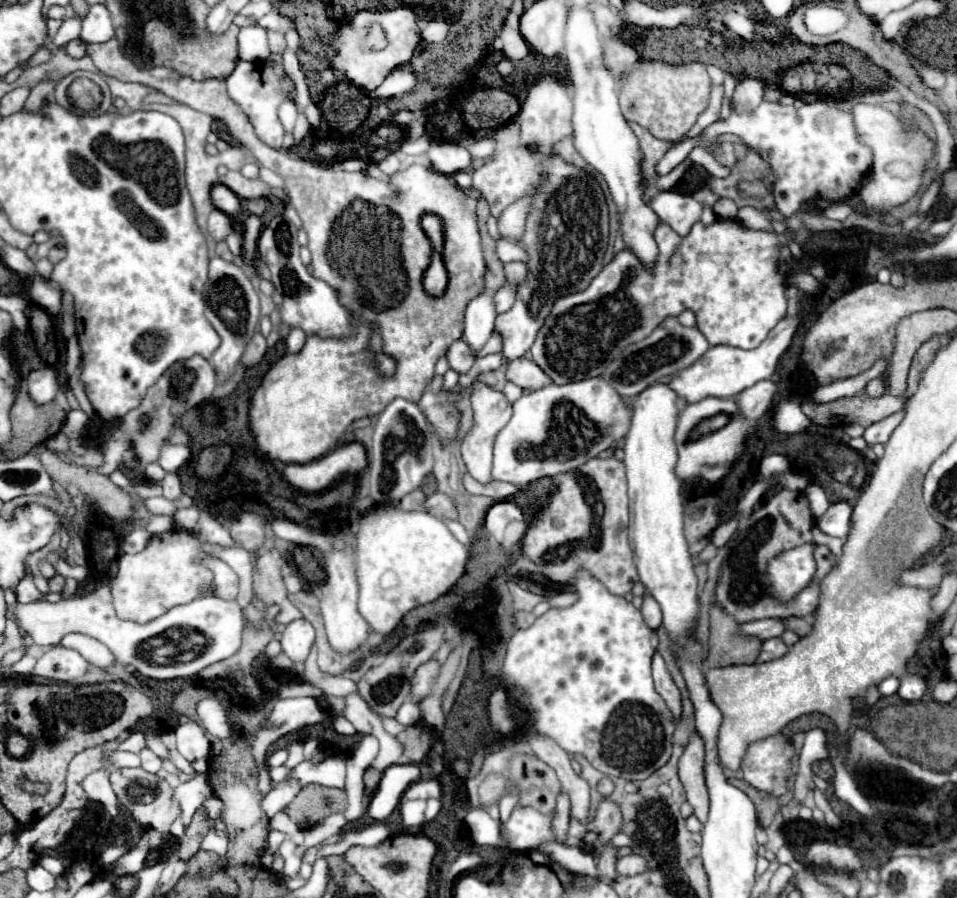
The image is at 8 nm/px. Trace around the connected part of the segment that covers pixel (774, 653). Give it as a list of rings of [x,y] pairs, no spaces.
[[[766,639],[762,643],[762,651],[758,655],[758,663],[766,663],[766,661],[772,661],[776,657],[782,657],[786,651],[788,651],[788,645],[784,645],[784,641],[780,641],[780,639]]]

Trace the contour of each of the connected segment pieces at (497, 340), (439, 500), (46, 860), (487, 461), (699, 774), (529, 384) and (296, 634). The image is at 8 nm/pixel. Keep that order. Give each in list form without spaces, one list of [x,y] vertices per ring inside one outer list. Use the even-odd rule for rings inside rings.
[[[494,335],[494,337],[490,337],[490,339],[486,341],[486,345],[478,351],[478,357],[484,357],[484,355],[488,355],[488,353],[500,353],[500,351],[502,351],[502,337]]]
[[[434,493],[426,499],[424,503],[424,509],[440,519],[458,519],[458,513],[456,513],[456,507],[452,503],[452,499],[444,493]]]
[[[42,855],[40,857],[40,867],[44,867],[46,871],[50,871],[52,875],[62,875],[64,871],[64,861],[60,857],[50,857],[50,855]]]
[[[474,383],[474,393],[472,393],[472,409],[474,409],[474,427],[470,433],[462,439],[462,459],[468,467],[468,473],[478,479],[480,483],[492,481],[492,447],[494,447],[494,437],[498,431],[510,421],[512,417],[512,403],[506,399],[504,393],[488,387],[486,383]]]
[[[696,731],[690,733],[684,753],[678,761],[678,777],[684,785],[686,799],[700,823],[708,819],[708,791],[704,783],[704,741]]]
[[[526,357],[510,361],[506,377],[508,377],[508,381],[512,381],[518,387],[528,389],[528,391],[538,391],[552,383],[552,379],[534,361],[530,361]]]
[[[296,619],[286,625],[284,633],[280,635],[282,651],[292,661],[306,661],[312,645],[314,645],[314,627],[306,619]]]

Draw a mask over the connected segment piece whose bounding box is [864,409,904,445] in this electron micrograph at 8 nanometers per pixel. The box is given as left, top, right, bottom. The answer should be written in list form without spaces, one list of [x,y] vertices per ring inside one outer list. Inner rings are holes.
[[[904,409],[898,411],[898,413],[894,413],[894,415],[890,415],[890,417],[886,417],[886,419],[882,419],[882,421],[878,421],[878,423],[872,423],[868,427],[868,431],[864,433],[864,437],[868,439],[868,445],[886,443],[890,439],[892,431],[900,425],[902,419],[904,419]]]

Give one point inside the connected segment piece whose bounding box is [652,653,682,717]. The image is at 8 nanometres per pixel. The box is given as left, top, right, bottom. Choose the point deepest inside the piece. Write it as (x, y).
(665, 686)

